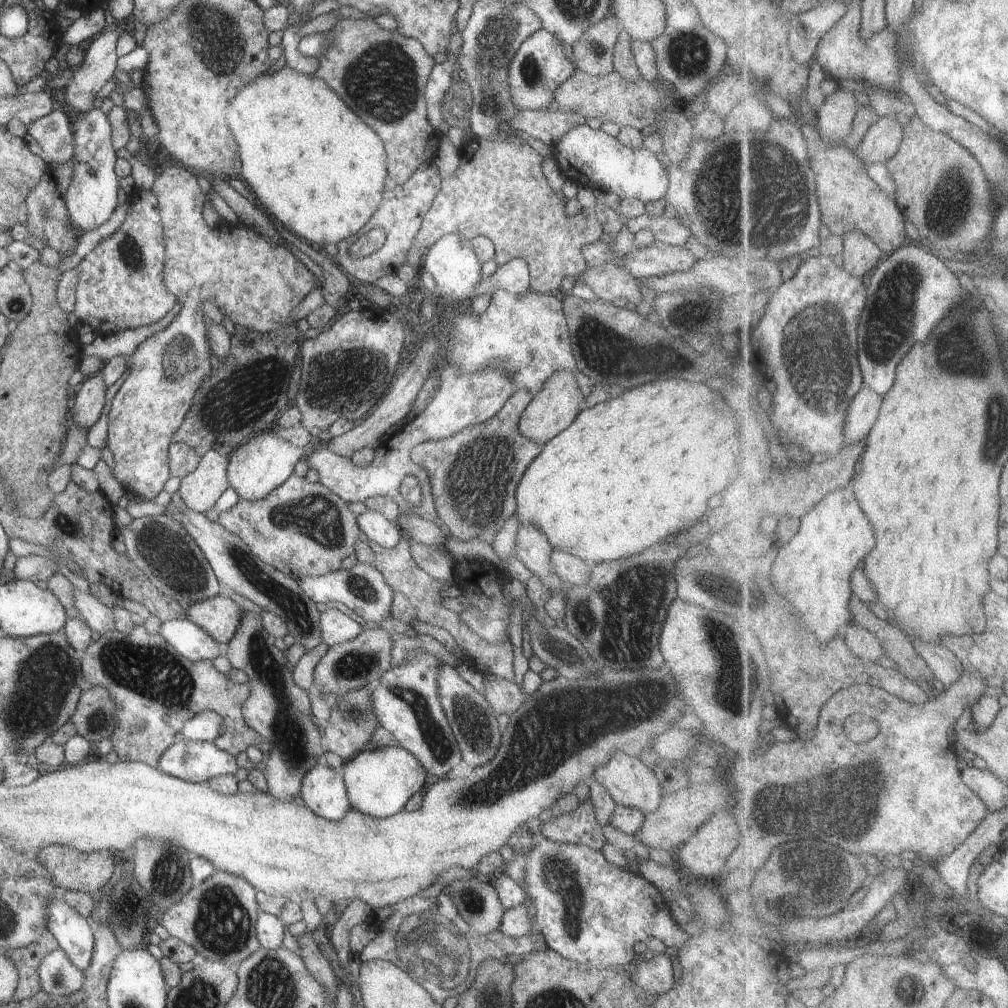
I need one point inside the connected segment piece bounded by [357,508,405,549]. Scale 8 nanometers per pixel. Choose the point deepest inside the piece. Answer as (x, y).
(376, 526)

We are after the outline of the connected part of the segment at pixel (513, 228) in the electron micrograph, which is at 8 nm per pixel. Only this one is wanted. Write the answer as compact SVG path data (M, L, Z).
M521 134L497 135L491 141L470 138L459 147L460 165L454 176L441 181L438 194L434 197L430 210L424 215L420 230L415 236L413 247L407 254L407 262L414 268L420 268L421 260L427 248L430 248L444 235L456 233L466 240L476 237L489 238L495 244L495 261L498 267L512 259L522 259L530 268L531 288L535 293L552 295L561 289L565 276L578 278L587 266L582 254L584 246L600 241L605 234L601 222L593 211L583 209L574 216L564 211L567 199L555 191L543 173L541 162L544 158L537 153Z

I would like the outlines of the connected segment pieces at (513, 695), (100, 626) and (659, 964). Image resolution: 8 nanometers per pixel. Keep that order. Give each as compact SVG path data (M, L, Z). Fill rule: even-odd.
M484 674L484 692L496 714L512 714L527 699L514 682Z
M77 588L73 591L73 597L80 618L86 621L93 631L103 635L116 629L112 607L104 605L96 596L83 593Z
M660 953L650 960L643 961L631 971L633 981L648 993L668 992L674 985L670 957L668 953Z

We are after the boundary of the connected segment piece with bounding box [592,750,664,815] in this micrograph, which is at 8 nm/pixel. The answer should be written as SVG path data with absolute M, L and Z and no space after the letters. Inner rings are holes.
M618 750L611 755L606 765L595 770L592 780L602 783L617 805L638 809L644 815L656 812L664 796L653 767L640 758L631 757Z

